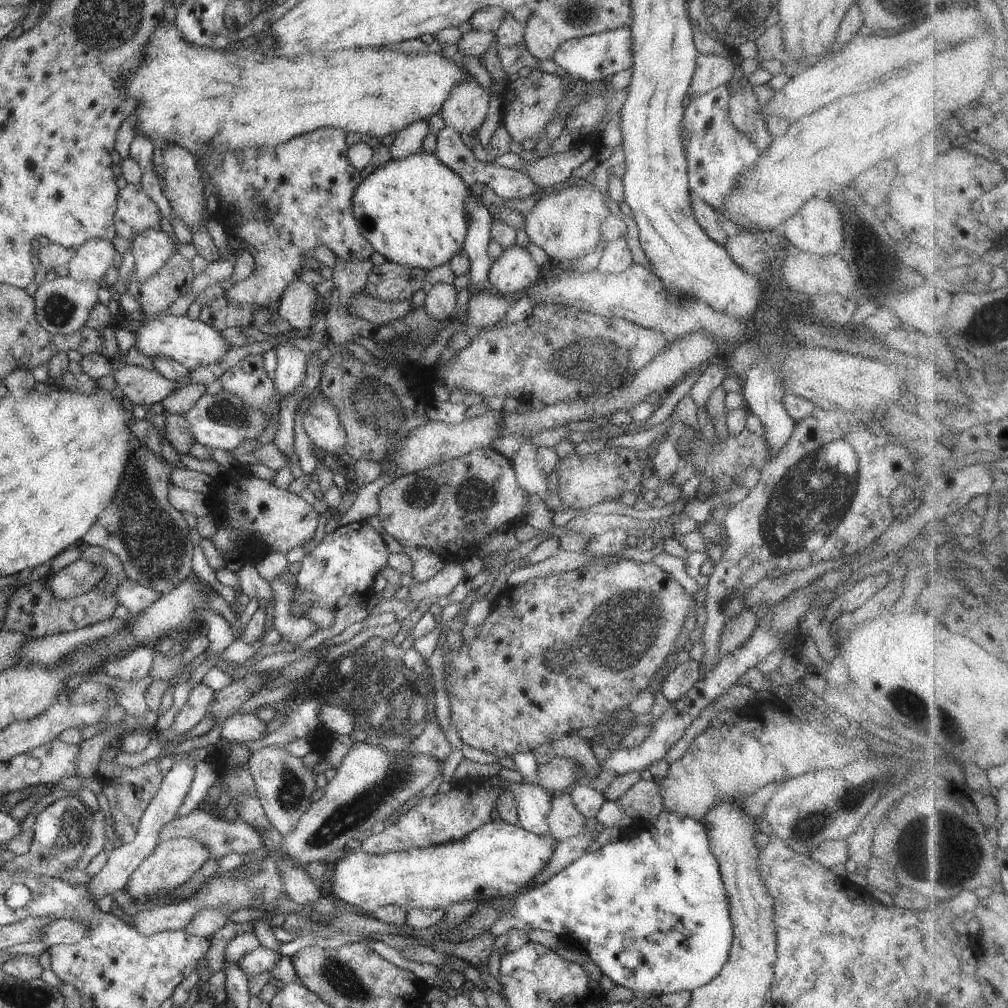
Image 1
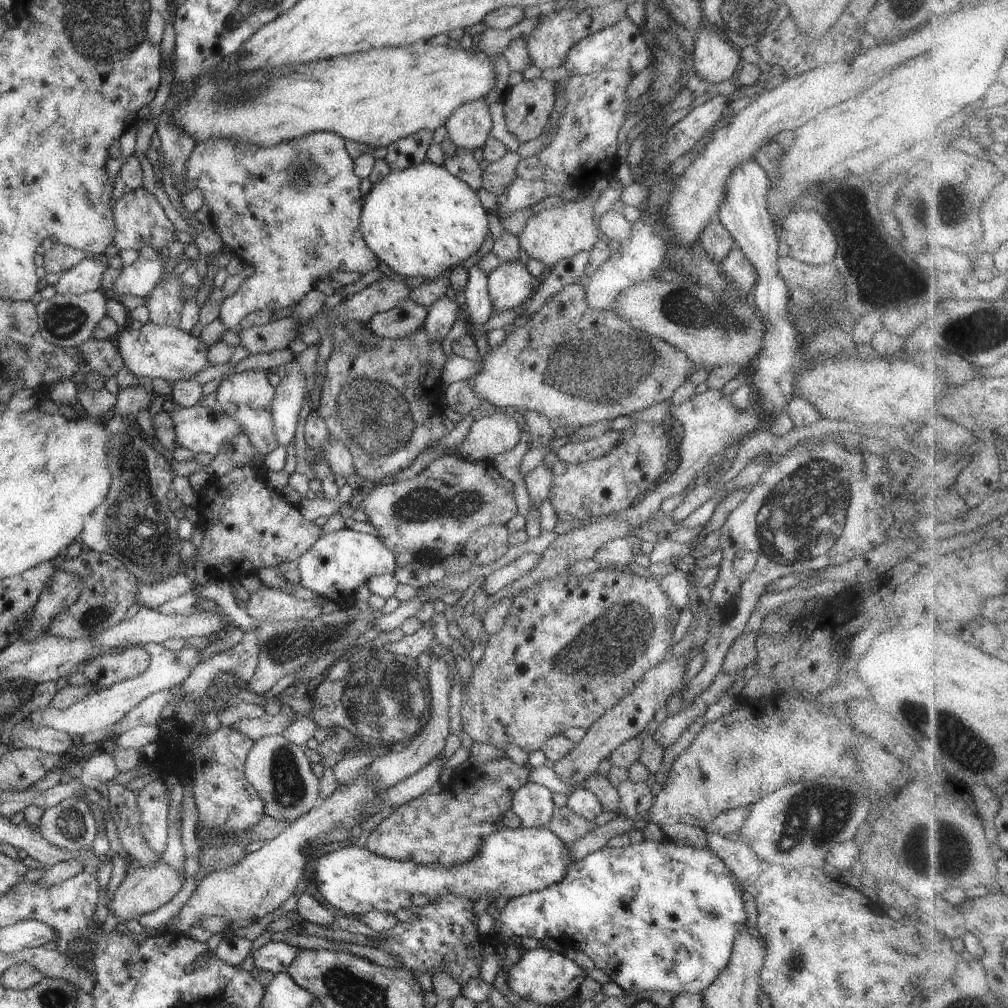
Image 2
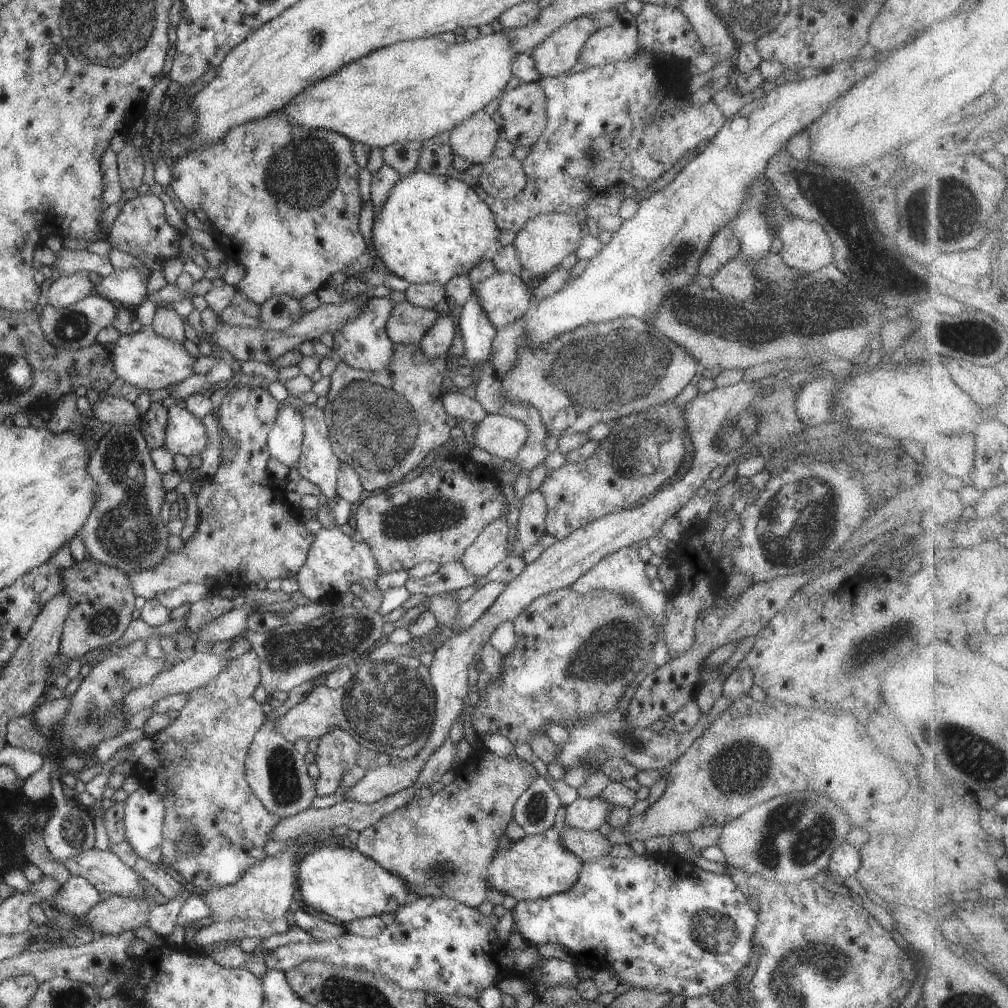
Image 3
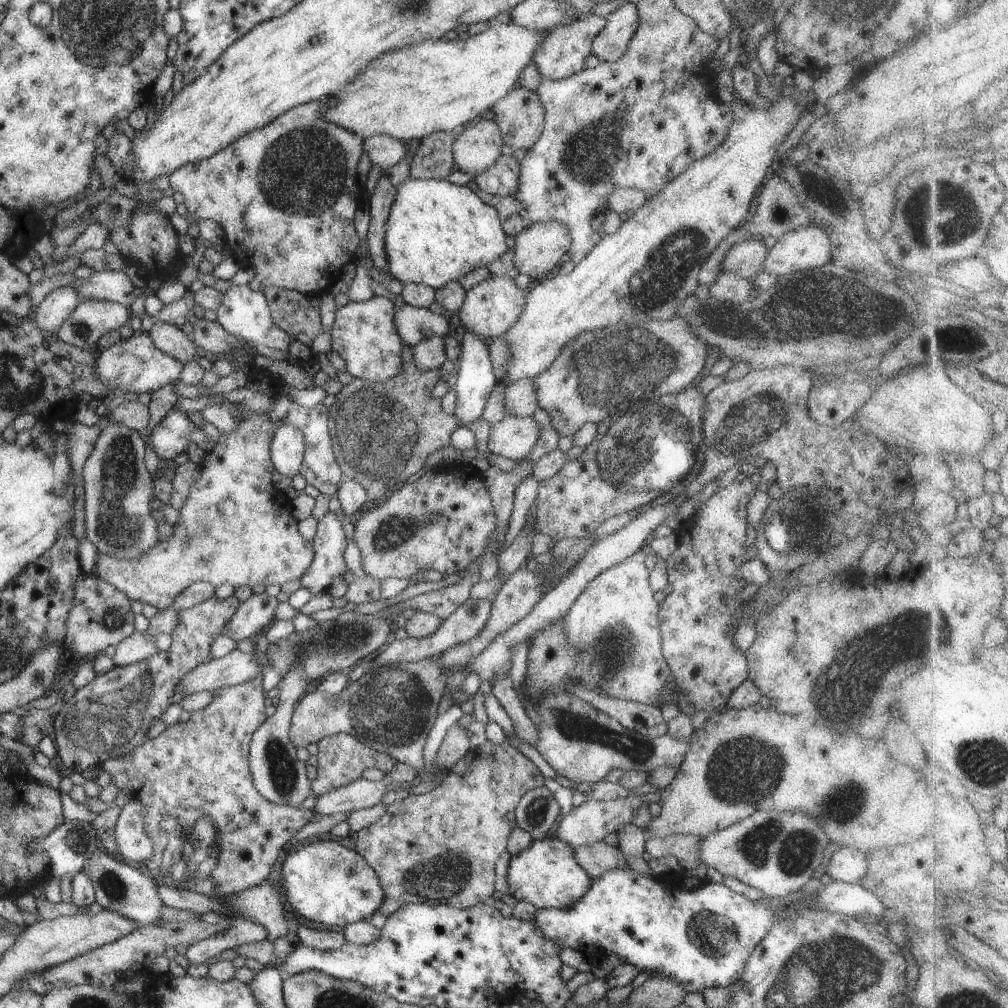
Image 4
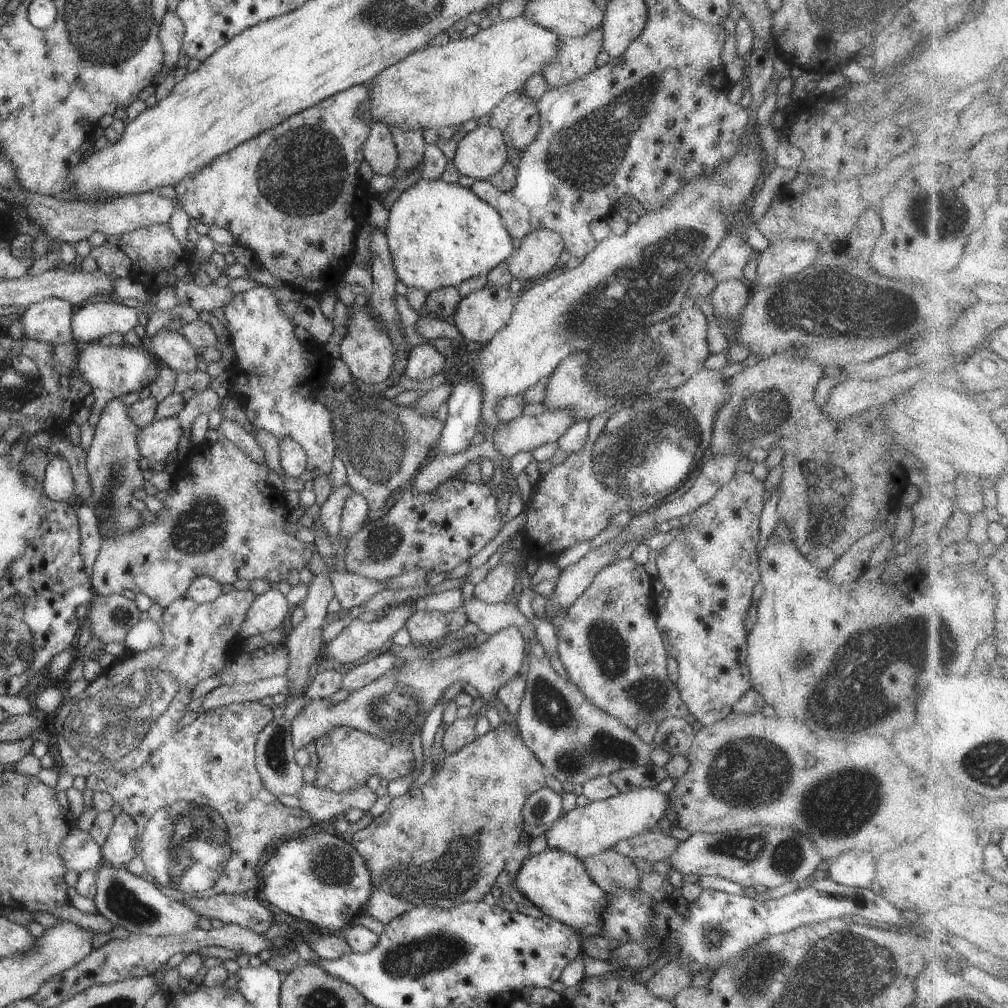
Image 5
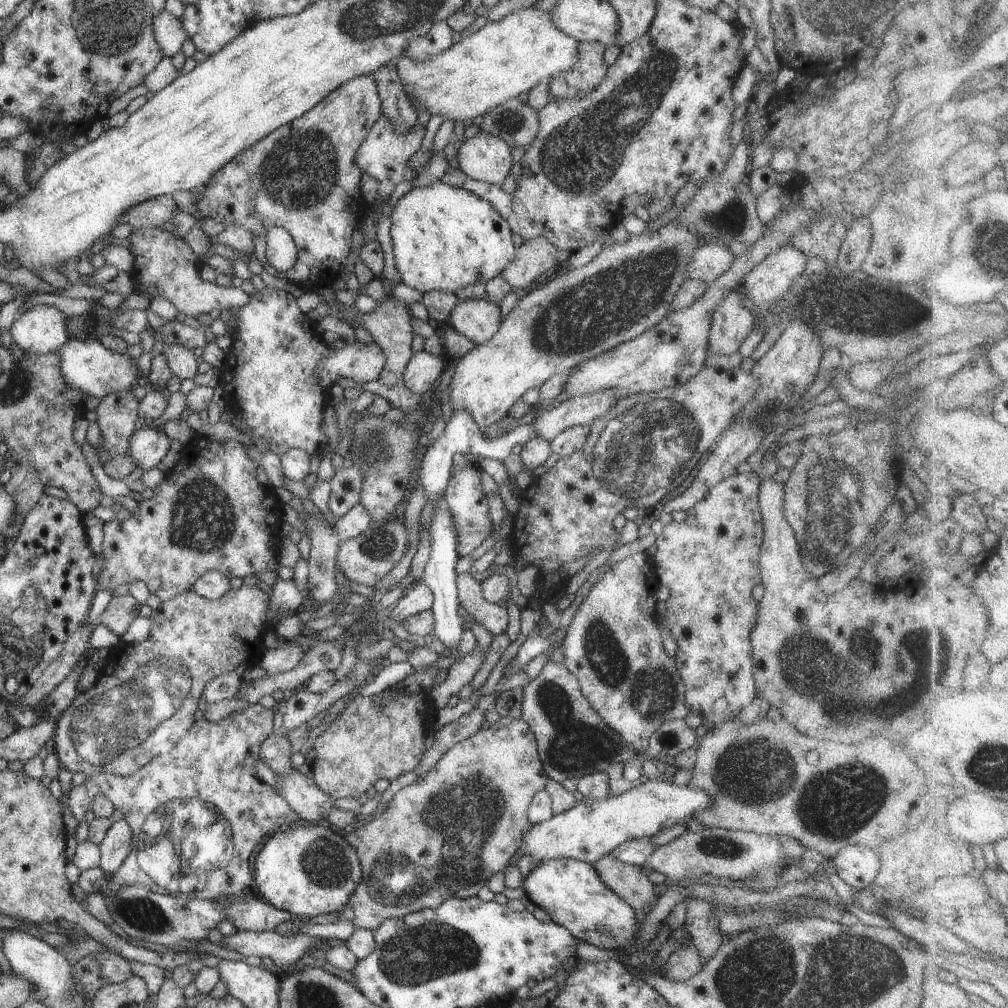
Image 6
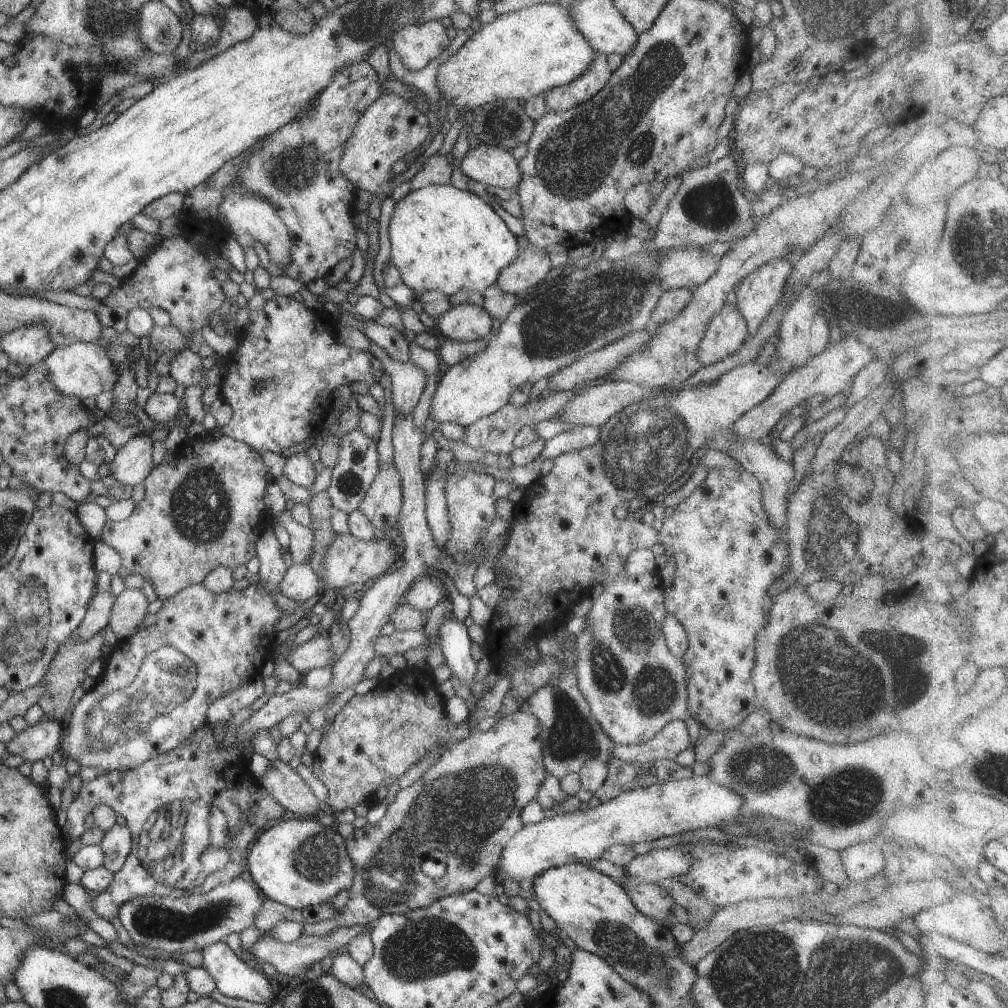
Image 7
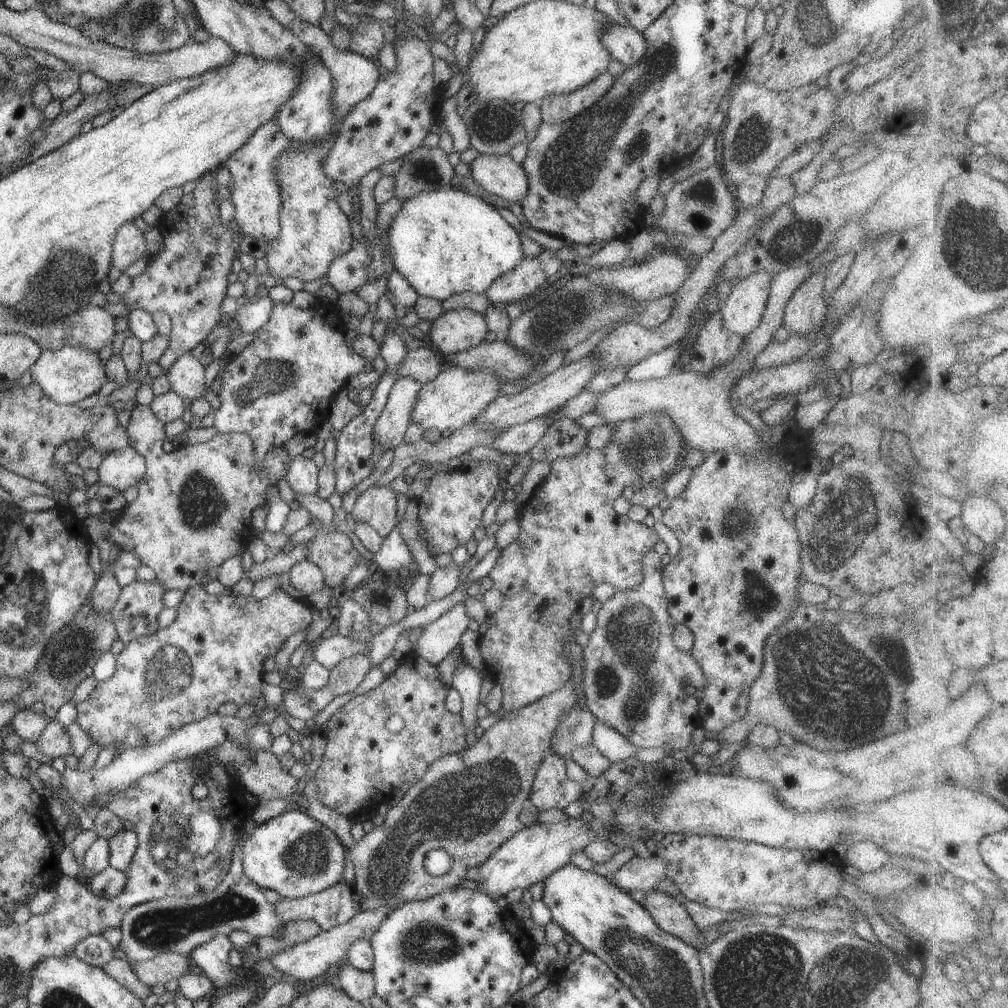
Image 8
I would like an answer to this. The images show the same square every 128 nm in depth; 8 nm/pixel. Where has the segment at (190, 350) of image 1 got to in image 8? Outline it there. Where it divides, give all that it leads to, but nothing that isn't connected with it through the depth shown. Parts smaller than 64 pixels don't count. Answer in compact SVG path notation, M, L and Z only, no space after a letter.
M66 345L55 351L43 350L30 369L31 377L44 394L61 405L81 404L84 398L95 396L108 381L105 364L102 364L98 352L80 346Z

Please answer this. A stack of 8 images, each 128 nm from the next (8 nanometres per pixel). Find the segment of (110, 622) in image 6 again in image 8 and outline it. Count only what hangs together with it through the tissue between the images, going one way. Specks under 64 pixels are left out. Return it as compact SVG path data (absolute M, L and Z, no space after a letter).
M134 579L130 584L121 587L118 600L110 611L120 640L128 644L139 636L151 635L158 630L157 616L164 609L162 597L165 592L158 580Z

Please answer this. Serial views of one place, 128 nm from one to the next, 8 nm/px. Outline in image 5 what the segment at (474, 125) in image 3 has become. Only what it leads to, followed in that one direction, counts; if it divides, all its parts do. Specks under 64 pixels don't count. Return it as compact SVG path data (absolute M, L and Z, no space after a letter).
M478 125L458 142L453 164L463 176L488 181L506 166L507 147L501 131L489 125Z

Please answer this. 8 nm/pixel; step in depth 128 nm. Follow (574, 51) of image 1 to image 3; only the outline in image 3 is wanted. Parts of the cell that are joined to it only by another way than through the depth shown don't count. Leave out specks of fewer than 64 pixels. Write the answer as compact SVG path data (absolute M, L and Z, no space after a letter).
M626 11L619 14L612 24L588 37L580 49L579 61L587 67L627 61L641 50L638 42L637 16Z

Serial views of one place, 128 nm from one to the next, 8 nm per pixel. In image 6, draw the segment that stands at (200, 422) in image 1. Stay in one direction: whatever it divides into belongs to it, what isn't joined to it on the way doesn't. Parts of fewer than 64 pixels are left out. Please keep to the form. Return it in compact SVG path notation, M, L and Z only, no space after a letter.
M139 426L130 437L129 454L137 462L133 477L158 466L170 450L171 438L158 428Z

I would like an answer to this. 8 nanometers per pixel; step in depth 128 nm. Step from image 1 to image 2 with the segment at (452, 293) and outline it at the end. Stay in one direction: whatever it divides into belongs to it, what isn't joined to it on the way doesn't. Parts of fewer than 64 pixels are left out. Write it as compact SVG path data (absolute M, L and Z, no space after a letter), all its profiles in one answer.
M447 293L438 298L427 309L428 314L426 315L423 327L429 334L430 340L438 339L442 342L450 328L452 328L460 308L453 295Z

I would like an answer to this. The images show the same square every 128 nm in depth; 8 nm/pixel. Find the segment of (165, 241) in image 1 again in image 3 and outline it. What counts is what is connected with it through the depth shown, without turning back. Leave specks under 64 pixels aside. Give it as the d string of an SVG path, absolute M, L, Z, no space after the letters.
M138 268L114 269L94 286L93 292L118 306L139 306L146 300L148 281L149 276Z

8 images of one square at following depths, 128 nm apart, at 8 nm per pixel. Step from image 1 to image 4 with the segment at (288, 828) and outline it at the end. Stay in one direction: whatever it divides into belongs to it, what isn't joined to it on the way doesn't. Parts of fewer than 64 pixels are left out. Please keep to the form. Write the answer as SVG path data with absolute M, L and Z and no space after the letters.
M300 667L289 670L279 681L281 700L272 716L254 732L249 748L249 769L256 790L271 803L300 807L302 801L311 796L311 780L306 775L307 763L297 757L297 748L290 740L292 713L296 702L312 685L308 684L306 673Z

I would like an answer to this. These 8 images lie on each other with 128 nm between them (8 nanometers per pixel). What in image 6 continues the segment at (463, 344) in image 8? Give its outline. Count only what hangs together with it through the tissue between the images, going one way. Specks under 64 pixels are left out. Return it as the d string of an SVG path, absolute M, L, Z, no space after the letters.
M484 297L459 301L447 324L479 345L498 332L502 321L499 304Z

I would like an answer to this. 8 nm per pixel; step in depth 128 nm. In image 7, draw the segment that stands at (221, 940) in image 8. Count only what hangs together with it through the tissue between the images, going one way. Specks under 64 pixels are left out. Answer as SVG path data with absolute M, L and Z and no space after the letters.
M225 940L218 941L203 948L203 967L209 970L212 978L216 981L217 989L224 995L232 998L241 998L258 1004L266 1004L271 1006L275 1001L272 993L272 985L266 978L260 967L250 968L247 963L242 961L228 947Z

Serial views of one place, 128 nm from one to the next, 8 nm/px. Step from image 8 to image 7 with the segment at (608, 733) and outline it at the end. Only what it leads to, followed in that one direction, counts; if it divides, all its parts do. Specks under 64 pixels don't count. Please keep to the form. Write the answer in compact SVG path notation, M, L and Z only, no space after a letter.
M674 719L668 722L648 742L628 746L615 744L612 754L614 759L650 767L656 760L670 759L675 761L676 756L690 746L692 746L692 739L685 721Z

